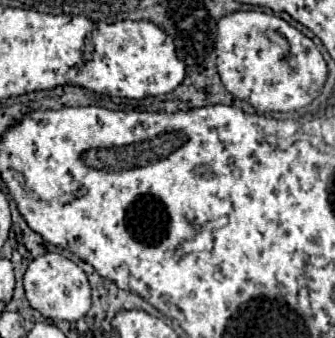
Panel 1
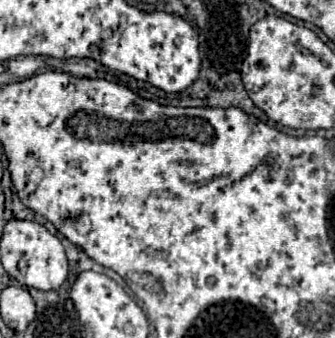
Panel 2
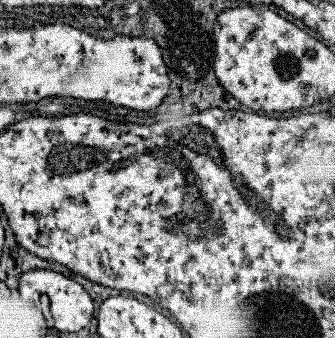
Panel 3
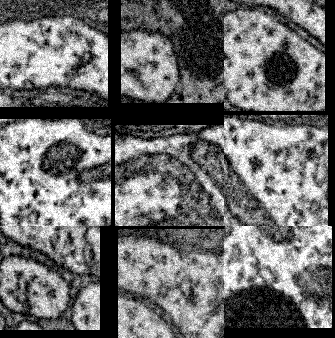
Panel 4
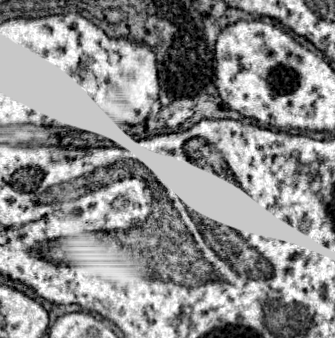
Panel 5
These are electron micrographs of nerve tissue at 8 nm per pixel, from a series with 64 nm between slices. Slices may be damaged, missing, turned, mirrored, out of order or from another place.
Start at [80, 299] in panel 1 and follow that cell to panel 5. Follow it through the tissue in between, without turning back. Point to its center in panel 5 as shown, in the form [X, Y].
[6, 313]

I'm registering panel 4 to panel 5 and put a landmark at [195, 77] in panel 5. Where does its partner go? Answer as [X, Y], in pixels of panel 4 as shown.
[211, 63]

